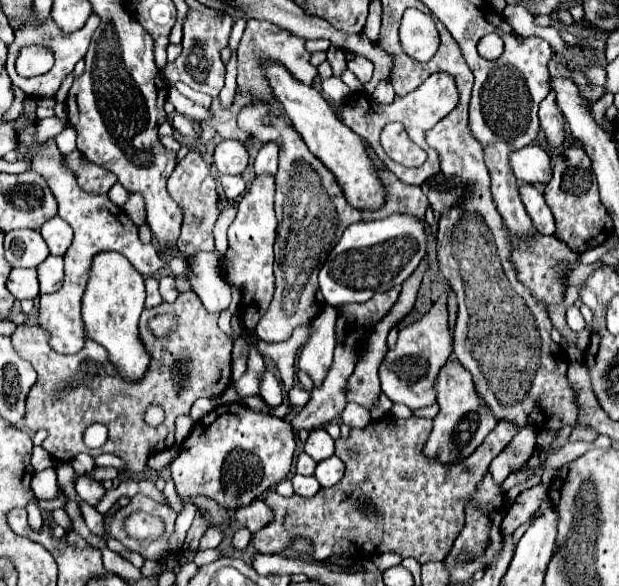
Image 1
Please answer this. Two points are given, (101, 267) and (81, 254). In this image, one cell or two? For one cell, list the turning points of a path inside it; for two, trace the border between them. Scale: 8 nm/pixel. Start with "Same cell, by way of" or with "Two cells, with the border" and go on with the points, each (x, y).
Two cells, with the border (86, 336), (81, 317), (81, 301), (86, 289), (92, 260), (100, 252), (116, 251), (123, 254), (136, 267), (136, 270), (145, 277)

